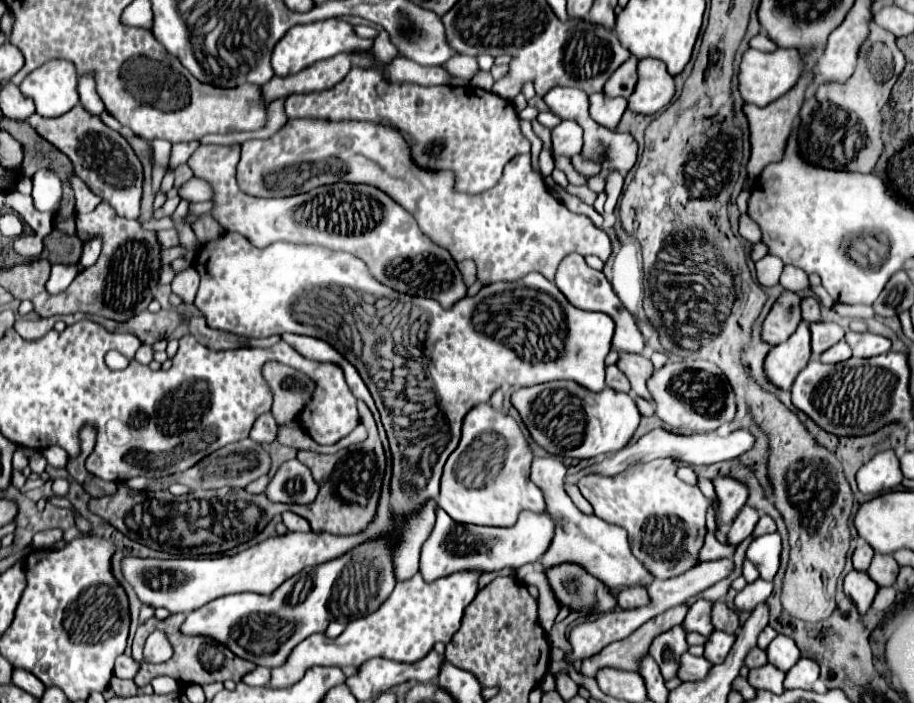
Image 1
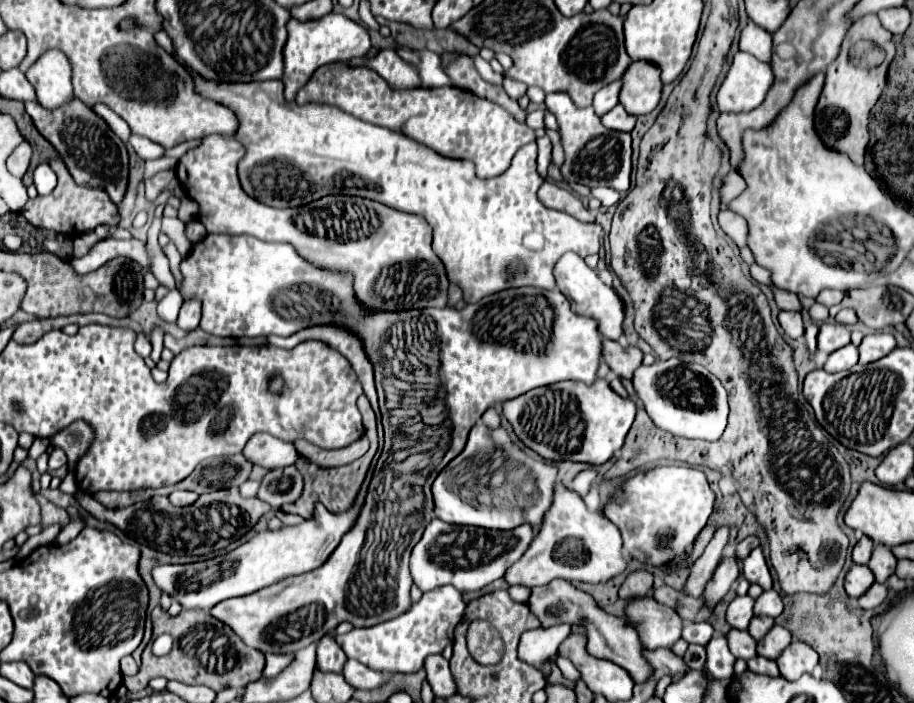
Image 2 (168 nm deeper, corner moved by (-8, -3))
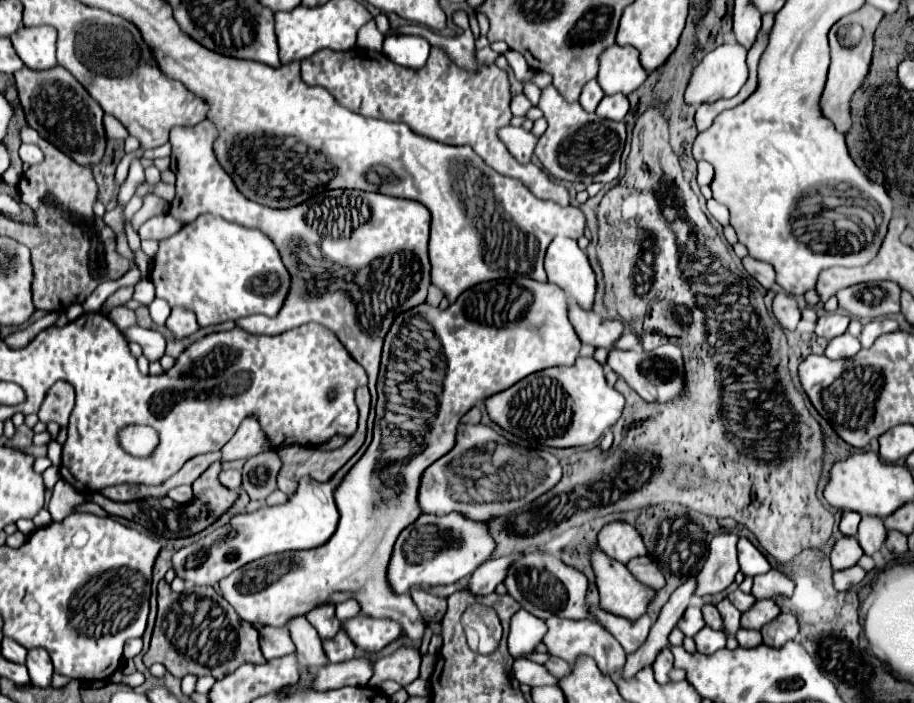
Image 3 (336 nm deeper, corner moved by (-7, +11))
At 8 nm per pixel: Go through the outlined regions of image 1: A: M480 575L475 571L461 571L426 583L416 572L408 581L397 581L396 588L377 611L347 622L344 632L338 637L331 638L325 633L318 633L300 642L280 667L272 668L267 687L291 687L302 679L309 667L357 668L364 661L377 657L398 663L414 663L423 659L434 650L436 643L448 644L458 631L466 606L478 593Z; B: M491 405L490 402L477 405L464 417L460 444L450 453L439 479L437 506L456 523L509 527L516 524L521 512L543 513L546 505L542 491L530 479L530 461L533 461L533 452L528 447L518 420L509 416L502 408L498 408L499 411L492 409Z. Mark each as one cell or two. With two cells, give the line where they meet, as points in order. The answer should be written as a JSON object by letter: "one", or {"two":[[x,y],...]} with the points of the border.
{"A":"one","B":"one"}

